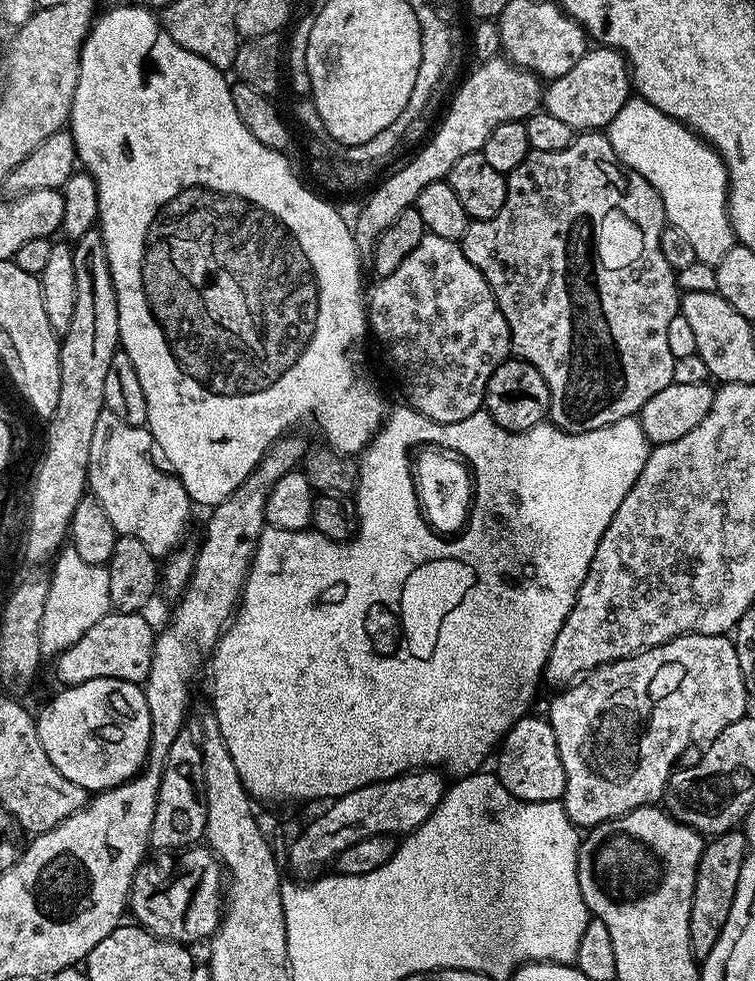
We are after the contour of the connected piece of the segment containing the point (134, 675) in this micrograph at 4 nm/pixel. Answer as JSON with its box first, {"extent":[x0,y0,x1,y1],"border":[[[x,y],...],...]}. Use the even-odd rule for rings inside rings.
{"extent":[55,610,157,686],"border":[[[112,610],[94,623],[68,649],[55,657],[56,676],[64,686],[90,682],[94,678],[114,678],[122,682],[143,685],[150,674],[150,662],[154,658],[157,633],[147,615],[138,612]]]}

